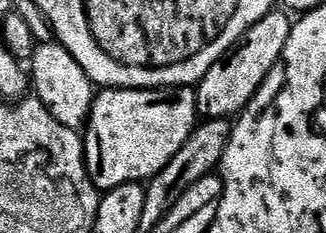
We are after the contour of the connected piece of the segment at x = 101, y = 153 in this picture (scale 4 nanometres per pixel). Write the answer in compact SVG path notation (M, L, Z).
M113 88L98 93L87 118L83 153L95 187L110 190L155 176L189 138L197 123L196 89Z

